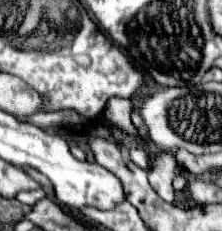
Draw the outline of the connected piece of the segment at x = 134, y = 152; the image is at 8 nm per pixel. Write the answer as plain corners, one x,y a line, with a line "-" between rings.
132,148
130,150
130,160
136,164
136,166
140,166
142,170
150,170
150,158
148,158
148,154
142,150
142,148

